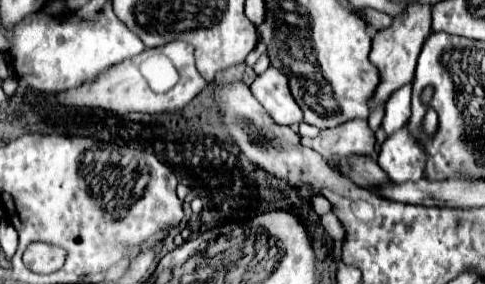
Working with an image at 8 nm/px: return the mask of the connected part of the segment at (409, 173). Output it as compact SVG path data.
M404 129L390 135L378 155L378 165L392 181L418 181L422 179L422 149L410 141L410 133Z

